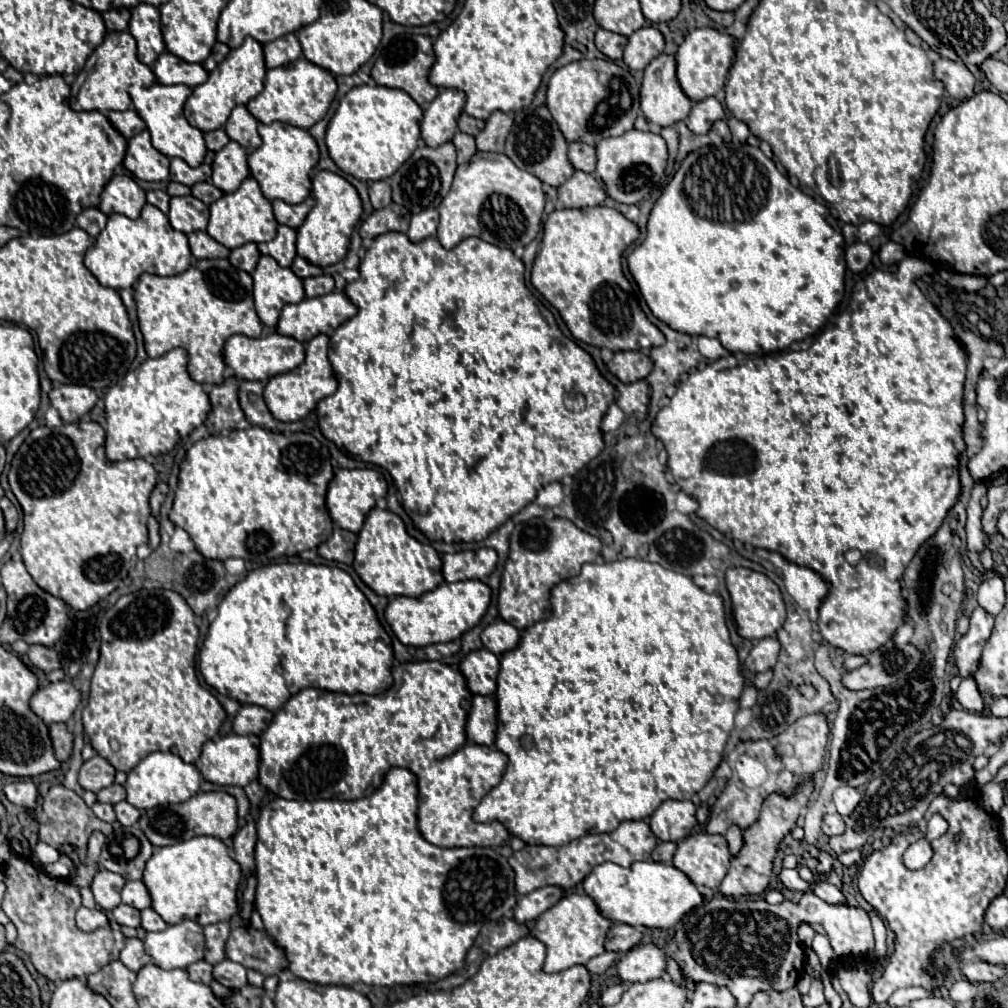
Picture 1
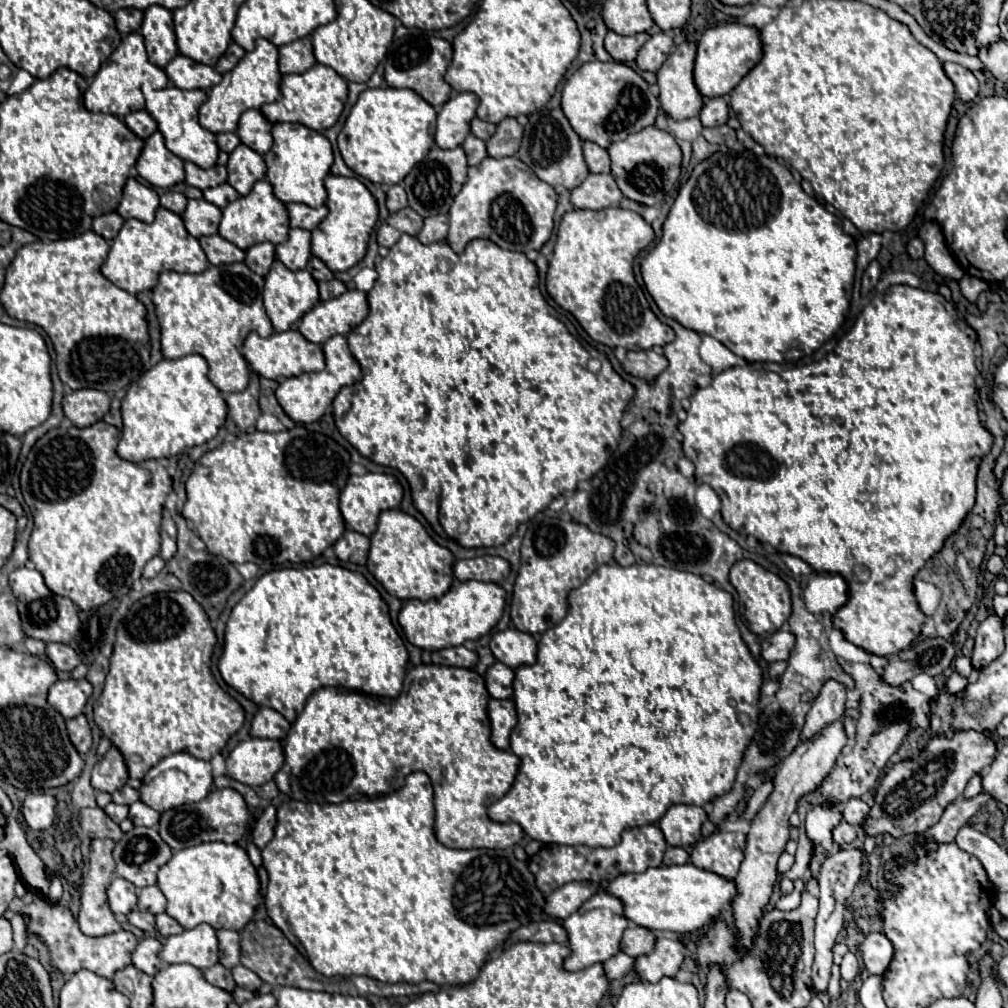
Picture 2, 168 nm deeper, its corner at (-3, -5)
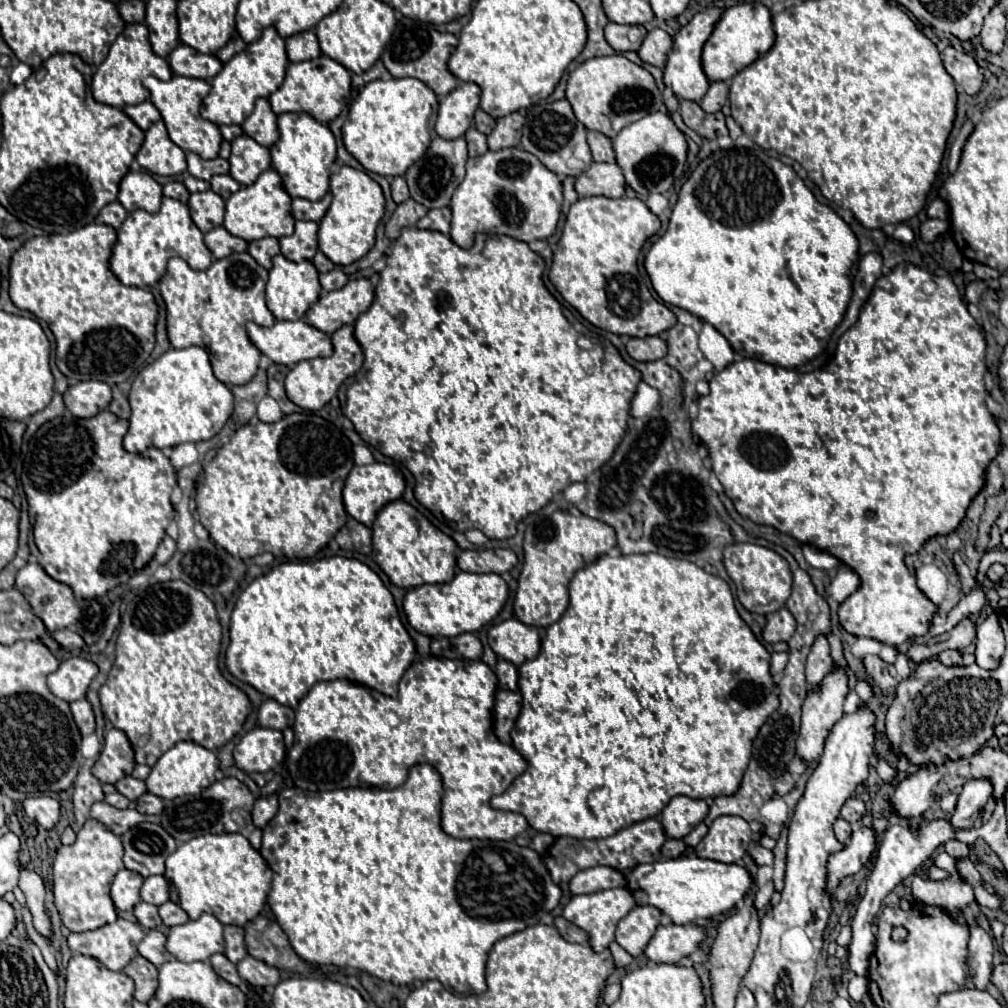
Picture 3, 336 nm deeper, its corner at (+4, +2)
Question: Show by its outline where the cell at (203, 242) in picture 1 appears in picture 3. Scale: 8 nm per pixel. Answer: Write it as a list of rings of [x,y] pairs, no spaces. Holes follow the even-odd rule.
[[[218,226],[218,228],[210,230],[210,232],[206,232],[204,242],[206,242],[206,246],[210,248],[210,252],[216,258],[226,258],[226,256],[230,256],[234,252],[244,252],[246,250],[244,240],[232,236],[224,226]]]

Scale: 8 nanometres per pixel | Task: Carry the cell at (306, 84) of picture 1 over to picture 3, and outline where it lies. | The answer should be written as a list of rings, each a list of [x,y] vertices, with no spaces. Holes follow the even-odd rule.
[[[322,54],[322,56],[314,58],[314,60],[290,64],[284,84],[268,98],[268,102],[270,102],[270,106],[272,106],[272,110],[276,114],[308,112],[318,122],[328,124],[346,106],[350,90],[352,90],[352,74],[340,62],[336,62],[336,60],[332,60],[332,58]]]

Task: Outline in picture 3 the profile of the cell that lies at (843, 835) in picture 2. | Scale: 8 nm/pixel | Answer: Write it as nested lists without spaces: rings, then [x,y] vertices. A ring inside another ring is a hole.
[[[838,818],[836,824],[834,824],[834,832],[836,832],[836,838],[844,844],[844,842],[848,842],[848,838],[850,838],[850,834],[852,834],[852,828],[850,828],[850,824],[848,824],[846,820]]]

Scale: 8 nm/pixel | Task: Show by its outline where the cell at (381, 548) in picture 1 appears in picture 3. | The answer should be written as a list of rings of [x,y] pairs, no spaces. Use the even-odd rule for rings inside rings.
[[[394,500],[386,504],[378,512],[372,532],[372,558],[388,574],[392,584],[416,588],[422,584],[444,584],[454,580],[458,544],[408,502]]]

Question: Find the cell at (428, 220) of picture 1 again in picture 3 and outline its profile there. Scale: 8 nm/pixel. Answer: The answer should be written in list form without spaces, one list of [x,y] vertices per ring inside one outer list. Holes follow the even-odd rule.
[[[436,208],[436,210],[430,210],[422,220],[418,220],[418,228],[438,230],[442,234],[448,234],[450,232],[450,220],[452,220],[450,208]]]

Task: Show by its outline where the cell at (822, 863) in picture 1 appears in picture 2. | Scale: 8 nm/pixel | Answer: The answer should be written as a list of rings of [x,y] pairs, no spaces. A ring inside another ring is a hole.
[[[839,849],[835,853],[831,853],[817,875],[817,883],[821,889],[819,895],[819,913],[815,919],[815,961],[813,961],[813,987],[817,993],[825,993],[829,979],[831,979],[831,967],[833,967],[833,953],[831,947],[837,941],[839,931],[843,929],[843,913],[845,913],[845,899],[853,893],[859,877],[861,877],[861,857],[863,851],[857,849]]]

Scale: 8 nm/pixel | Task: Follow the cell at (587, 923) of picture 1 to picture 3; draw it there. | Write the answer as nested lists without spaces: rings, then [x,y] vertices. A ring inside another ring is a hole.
[[[612,888],[612,890],[602,890],[594,894],[582,894],[582,896],[572,896],[570,902],[564,906],[562,916],[576,924],[578,928],[586,930],[590,934],[590,946],[594,950],[604,950],[608,944],[615,939],[614,930],[618,920],[622,920],[632,908],[636,906],[636,900],[628,888]]]

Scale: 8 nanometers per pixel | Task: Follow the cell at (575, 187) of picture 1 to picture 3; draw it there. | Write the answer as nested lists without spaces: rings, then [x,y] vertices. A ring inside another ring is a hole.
[[[594,162],[586,172],[576,178],[578,196],[606,196],[622,198],[626,192],[626,180],[618,164]]]

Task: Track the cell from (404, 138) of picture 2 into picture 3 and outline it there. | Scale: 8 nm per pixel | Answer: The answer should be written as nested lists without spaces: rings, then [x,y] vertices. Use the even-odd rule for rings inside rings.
[[[390,78],[368,82],[342,128],[346,150],[370,172],[382,176],[404,176],[406,168],[430,146],[436,120],[436,94],[416,78]]]

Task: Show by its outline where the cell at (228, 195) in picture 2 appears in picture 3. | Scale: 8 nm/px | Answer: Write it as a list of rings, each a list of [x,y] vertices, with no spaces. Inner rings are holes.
[[[224,174],[224,176],[214,176],[210,180],[210,186],[216,194],[220,194],[224,200],[228,200],[234,192],[238,192],[242,186],[230,176],[230,174]]]

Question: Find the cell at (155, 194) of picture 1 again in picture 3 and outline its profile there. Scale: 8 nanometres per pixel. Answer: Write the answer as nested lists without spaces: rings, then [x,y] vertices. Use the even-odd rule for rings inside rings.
[[[168,182],[168,184],[164,186],[164,196],[176,198],[176,200],[180,200],[180,202],[188,202],[190,192],[188,192],[188,188],[184,186],[184,182]]]

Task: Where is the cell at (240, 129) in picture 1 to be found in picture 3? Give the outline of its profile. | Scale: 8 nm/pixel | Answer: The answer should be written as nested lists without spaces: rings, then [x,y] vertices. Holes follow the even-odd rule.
[[[258,98],[254,112],[244,120],[242,128],[244,134],[254,138],[262,146],[272,146],[278,142],[278,124],[276,124],[276,114],[270,108],[270,102],[266,98]]]

